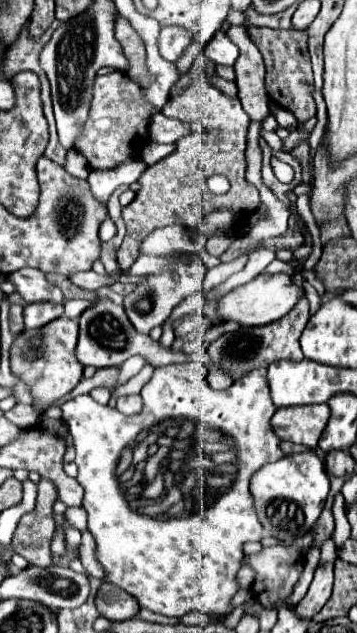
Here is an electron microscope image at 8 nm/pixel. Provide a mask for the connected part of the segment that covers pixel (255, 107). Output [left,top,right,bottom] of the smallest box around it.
[227,25,269,121]

